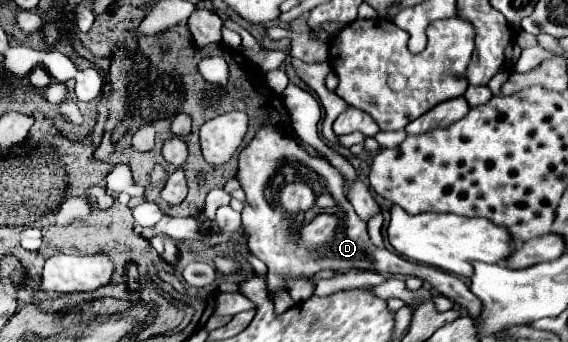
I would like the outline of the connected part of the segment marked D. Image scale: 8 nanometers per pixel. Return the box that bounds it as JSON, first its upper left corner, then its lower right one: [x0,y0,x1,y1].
[237,127,483,323]

